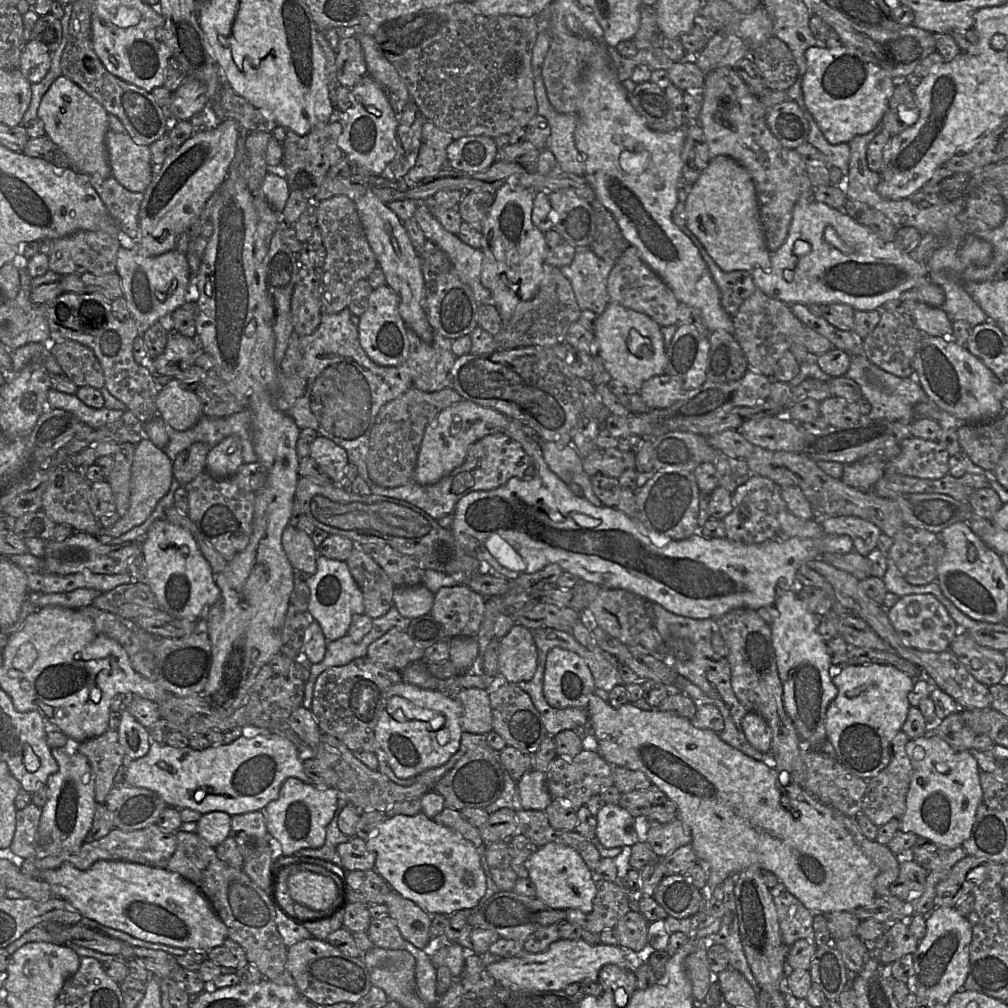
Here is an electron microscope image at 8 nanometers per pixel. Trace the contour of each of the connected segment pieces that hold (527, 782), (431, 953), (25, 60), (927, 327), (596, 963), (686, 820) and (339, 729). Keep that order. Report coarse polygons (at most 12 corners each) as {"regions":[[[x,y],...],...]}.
{"regions":[[[527,771],[516,786],[516,805],[544,811],[553,800],[545,773]],[[442,935],[430,939],[426,952],[435,967],[461,976],[468,953]],[[27,40],[19,70],[31,83],[40,82],[51,54],[37,40]],[[920,303],[912,314],[930,336],[949,337],[953,321],[941,307]],[[559,939],[485,967],[514,990],[564,991],[648,953]],[[589,697],[611,766],[676,803],[712,889],[877,897],[835,811],[685,718]],[[369,659],[322,672],[311,712],[351,751],[376,752],[386,692],[403,681]]]}

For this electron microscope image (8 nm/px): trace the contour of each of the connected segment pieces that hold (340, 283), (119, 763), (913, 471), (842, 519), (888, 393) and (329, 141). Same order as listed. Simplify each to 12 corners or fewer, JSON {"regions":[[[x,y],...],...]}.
{"regions":[[[355,202],[316,203],[322,314],[378,267]],[[118,733],[80,742],[94,772],[95,801],[104,804],[128,765]],[[901,441],[886,473],[940,479],[949,458],[940,442]],[[855,516],[820,519],[827,535],[851,537],[867,557],[882,530]],[[852,356],[845,376],[859,384],[868,420],[911,422],[929,400],[915,378],[901,378]],[[339,122],[282,141],[290,190],[315,196],[344,154]]]}

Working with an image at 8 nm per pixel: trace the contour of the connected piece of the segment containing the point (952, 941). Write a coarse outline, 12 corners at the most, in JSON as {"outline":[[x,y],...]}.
{"outline":[[935,907],[914,953],[915,995],[947,1003],[964,985],[972,928]]}

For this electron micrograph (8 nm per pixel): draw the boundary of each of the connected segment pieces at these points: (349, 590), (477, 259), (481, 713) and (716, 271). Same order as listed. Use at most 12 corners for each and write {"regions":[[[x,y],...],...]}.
{"regions":[[[319,555],[308,613],[327,641],[365,613],[345,561]],[[424,202],[414,220],[447,254],[479,305],[491,302],[481,282],[482,250],[445,230]],[[463,688],[463,731],[493,730],[487,689]],[[688,229],[721,293],[721,305],[733,316],[758,289],[748,271],[722,271]]]}

